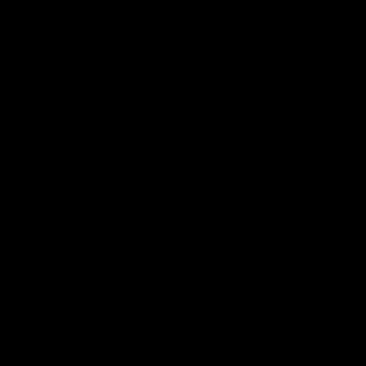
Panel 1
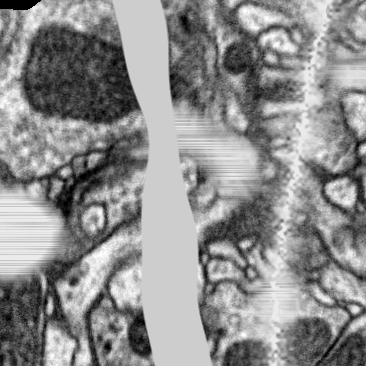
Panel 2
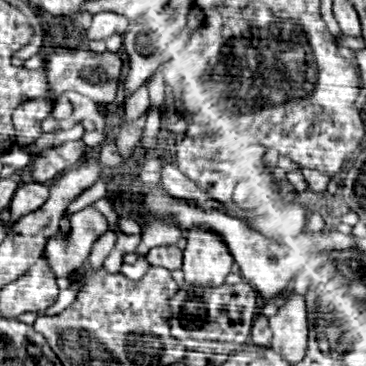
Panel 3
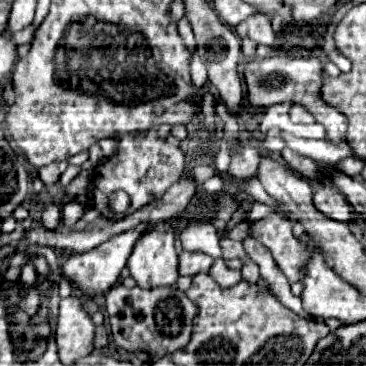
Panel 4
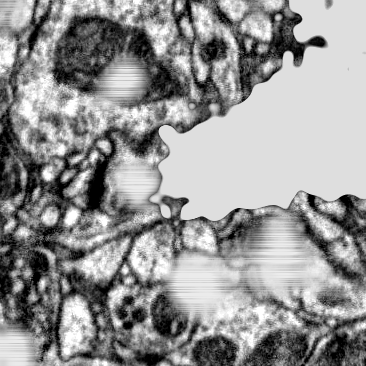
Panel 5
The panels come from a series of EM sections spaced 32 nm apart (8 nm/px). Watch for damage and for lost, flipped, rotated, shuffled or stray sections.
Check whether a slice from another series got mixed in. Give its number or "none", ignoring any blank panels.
none

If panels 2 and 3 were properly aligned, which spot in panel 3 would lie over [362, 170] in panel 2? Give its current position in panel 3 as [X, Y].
[16, 178]

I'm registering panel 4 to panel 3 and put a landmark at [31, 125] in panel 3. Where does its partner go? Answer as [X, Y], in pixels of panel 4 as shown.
[330, 131]

